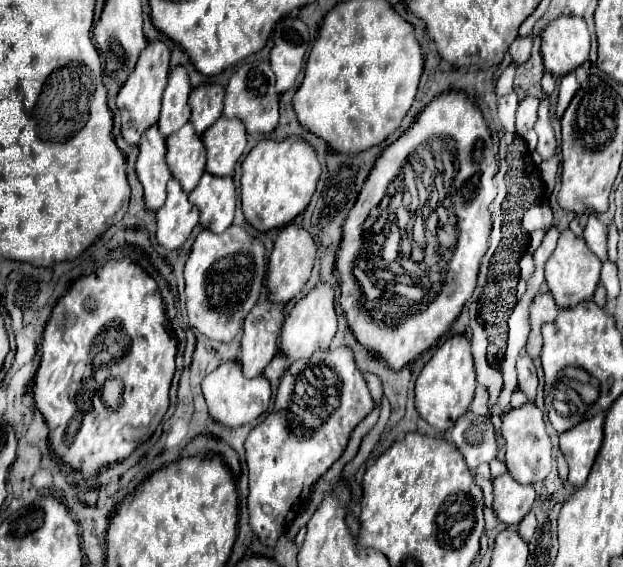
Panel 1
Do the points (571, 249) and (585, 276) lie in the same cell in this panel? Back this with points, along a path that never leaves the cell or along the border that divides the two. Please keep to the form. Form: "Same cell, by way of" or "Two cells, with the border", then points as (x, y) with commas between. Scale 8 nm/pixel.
Same cell, by way of (578, 260)

